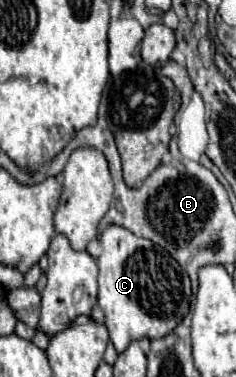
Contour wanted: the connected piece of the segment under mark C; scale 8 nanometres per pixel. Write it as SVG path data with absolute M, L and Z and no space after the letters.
M111 225L99 239L103 245L103 253L97 259L99 307L105 313L105 325L117 353L123 353L131 341L139 341L143 337L161 339L169 335L189 313L189 275L165 249L123 227Z

